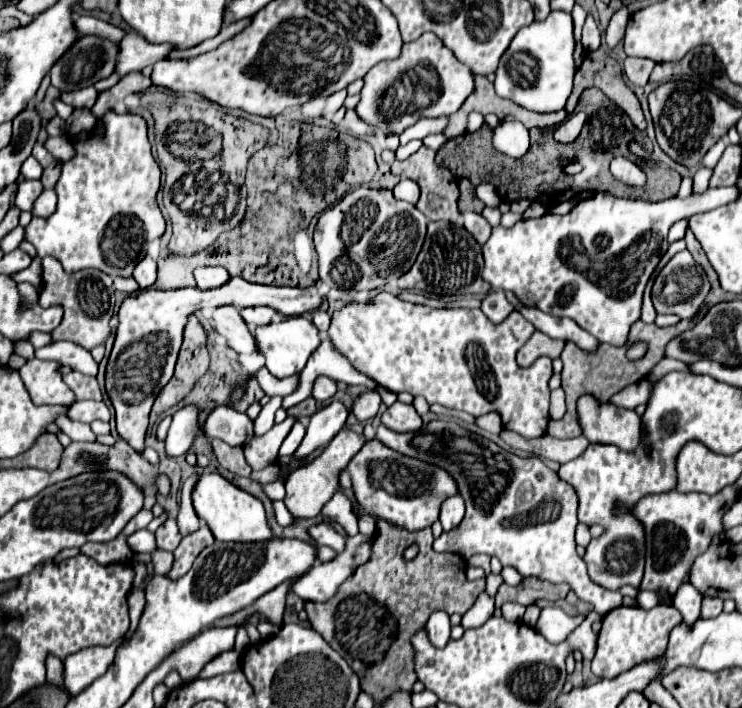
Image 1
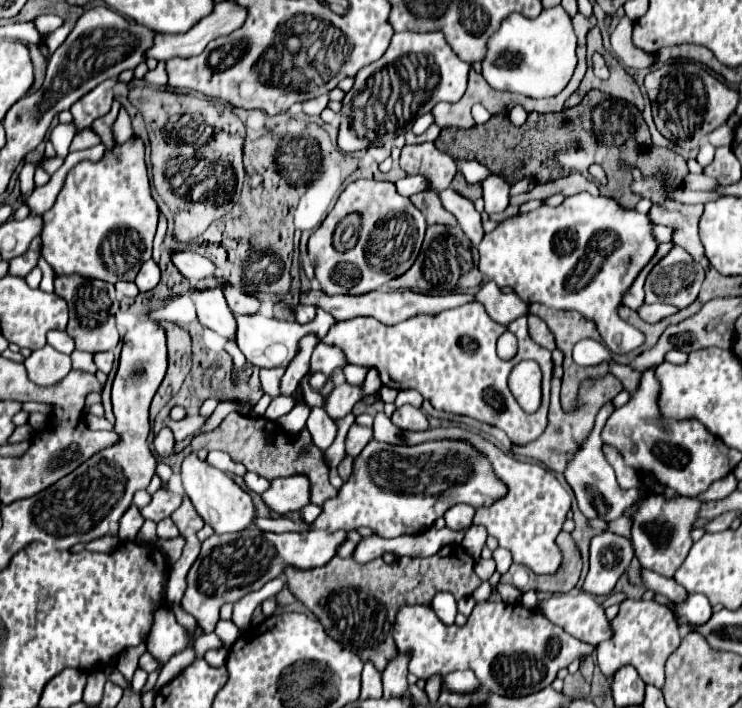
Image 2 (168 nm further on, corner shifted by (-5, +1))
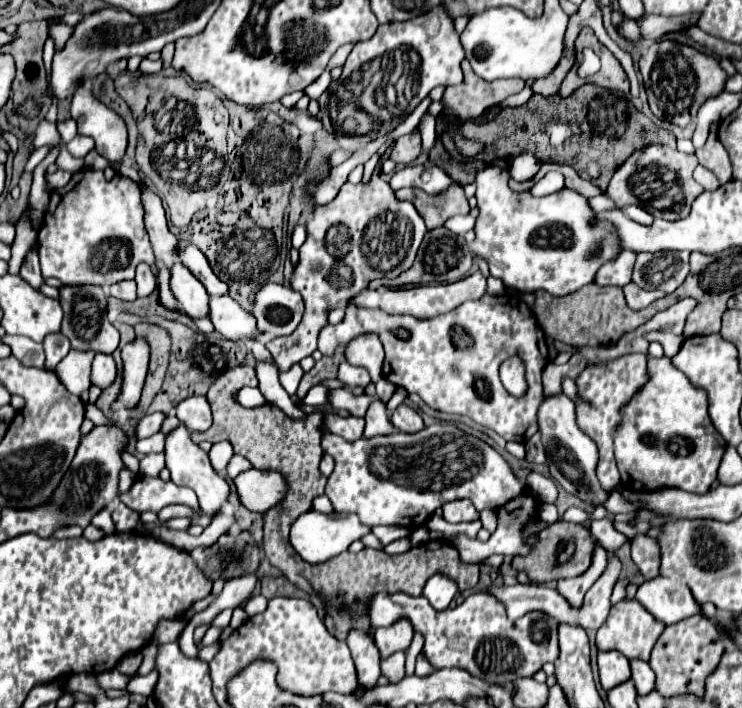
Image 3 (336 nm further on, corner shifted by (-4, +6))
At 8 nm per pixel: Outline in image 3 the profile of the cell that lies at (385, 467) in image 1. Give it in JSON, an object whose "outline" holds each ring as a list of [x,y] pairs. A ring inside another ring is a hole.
{"outline":[[[432,424],[416,434],[388,434],[374,438],[360,438],[346,442],[336,434],[322,436],[322,448],[336,460],[334,472],[328,476],[326,496],[330,498],[336,514],[356,514],[366,526],[404,526],[416,530],[448,500],[468,498],[478,512],[486,508],[498,508],[504,502],[516,498],[522,490],[520,482],[512,474],[510,464],[484,440],[462,432],[454,424]]]}

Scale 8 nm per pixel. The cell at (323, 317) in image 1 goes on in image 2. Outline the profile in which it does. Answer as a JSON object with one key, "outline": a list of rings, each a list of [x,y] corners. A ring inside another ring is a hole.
{"outline":[[[297,303],[297,305],[289,305],[289,309],[291,309],[291,315],[293,315],[293,321],[297,321],[301,325],[309,323],[315,317],[315,307],[313,305]]]}

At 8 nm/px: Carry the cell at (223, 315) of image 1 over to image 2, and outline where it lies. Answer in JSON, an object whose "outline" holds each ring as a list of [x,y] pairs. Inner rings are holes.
{"outline":[[[189,289],[189,295],[195,303],[197,317],[203,327],[209,327],[223,335],[225,339],[235,339],[235,317],[225,307],[225,297],[219,289]]]}

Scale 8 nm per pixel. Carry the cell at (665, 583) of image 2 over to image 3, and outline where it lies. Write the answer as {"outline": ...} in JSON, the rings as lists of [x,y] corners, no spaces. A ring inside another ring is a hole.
{"outline":[[[604,518],[604,520],[594,520],[590,532],[592,532],[592,536],[596,538],[596,542],[598,542],[600,546],[606,546],[606,548],[612,550],[612,552],[618,552],[618,548],[622,548],[622,546],[628,542],[628,538],[626,538],[622,532],[618,532],[618,530],[614,528],[614,522],[608,520],[608,518]]]}

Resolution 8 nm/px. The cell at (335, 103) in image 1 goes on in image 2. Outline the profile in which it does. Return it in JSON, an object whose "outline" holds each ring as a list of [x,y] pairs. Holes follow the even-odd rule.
{"outline":[[[321,95],[321,97],[315,97],[315,99],[309,99],[309,101],[303,103],[303,113],[307,113],[307,115],[319,115],[319,113],[327,107],[327,101],[329,101],[327,95]]]}

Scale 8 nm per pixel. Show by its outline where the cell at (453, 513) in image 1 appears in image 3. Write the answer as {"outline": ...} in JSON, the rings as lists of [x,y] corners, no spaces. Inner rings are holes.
{"outline":[[[454,500],[454,502],[446,502],[442,506],[444,510],[444,520],[446,522],[472,522],[478,520],[478,512],[472,506],[470,500]]]}

